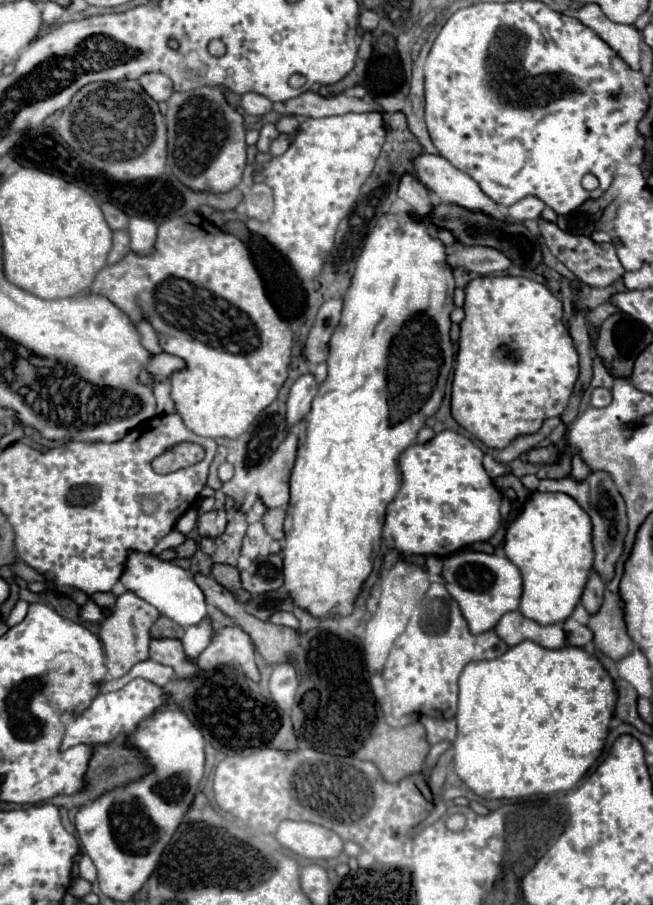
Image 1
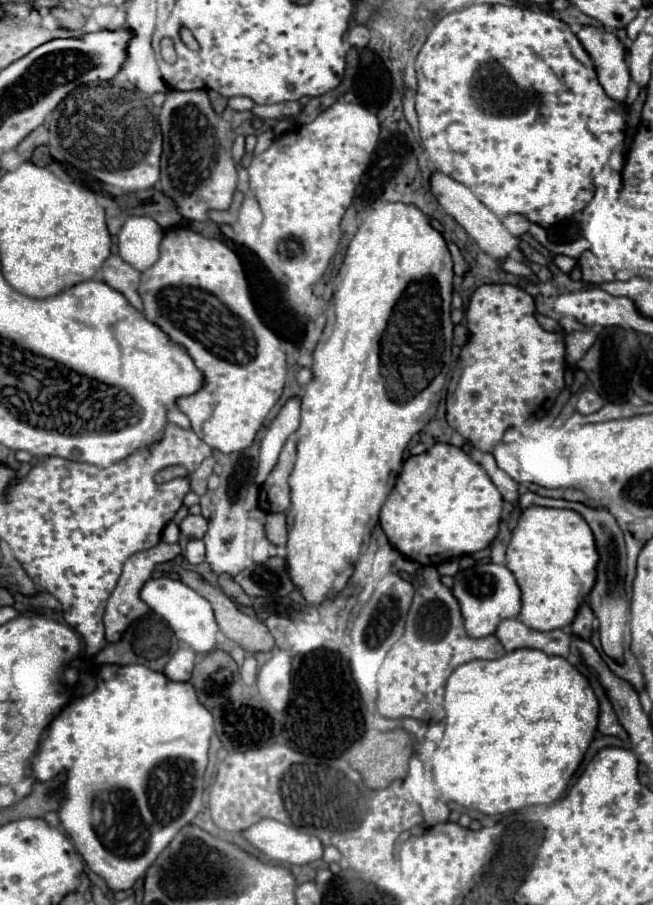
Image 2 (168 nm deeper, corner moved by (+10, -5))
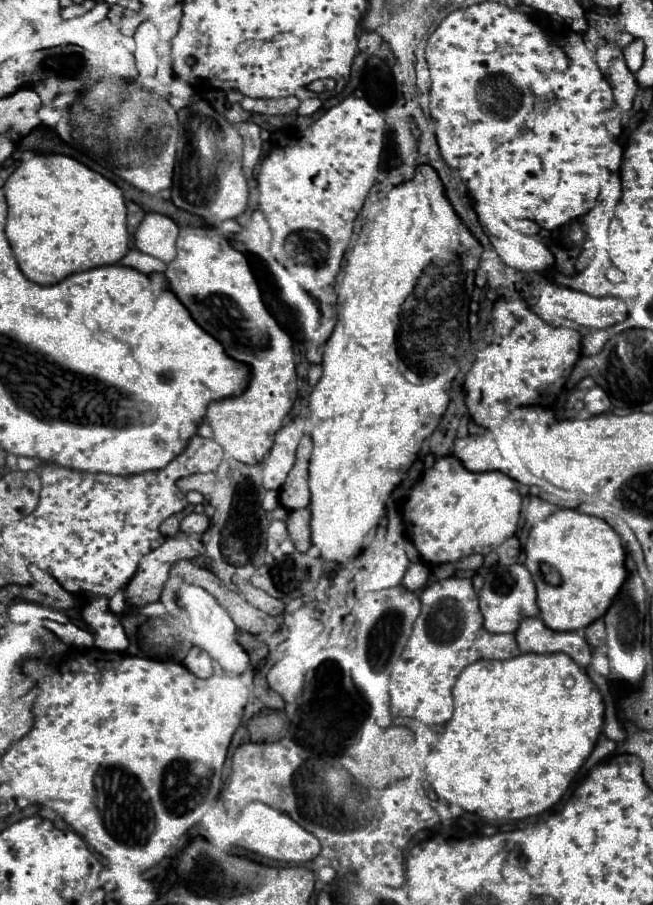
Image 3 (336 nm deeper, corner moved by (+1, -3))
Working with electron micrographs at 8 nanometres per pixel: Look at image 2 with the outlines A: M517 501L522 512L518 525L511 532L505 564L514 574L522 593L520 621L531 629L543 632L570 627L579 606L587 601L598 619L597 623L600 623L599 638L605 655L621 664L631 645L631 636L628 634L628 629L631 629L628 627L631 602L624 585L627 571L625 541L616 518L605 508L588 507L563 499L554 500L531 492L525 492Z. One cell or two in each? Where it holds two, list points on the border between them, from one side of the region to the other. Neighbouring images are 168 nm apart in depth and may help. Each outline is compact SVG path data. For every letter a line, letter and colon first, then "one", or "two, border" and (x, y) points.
A: two, border (522, 510), (532, 505), (571, 508), (589, 526), (598, 560), (594, 583), (586, 600)

